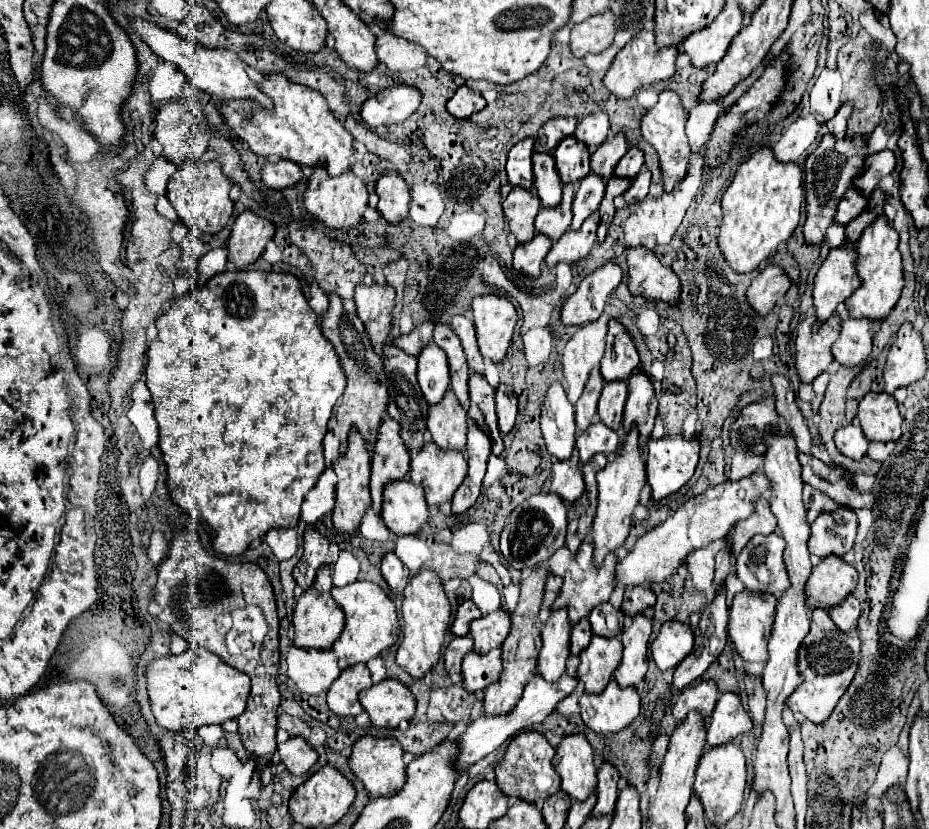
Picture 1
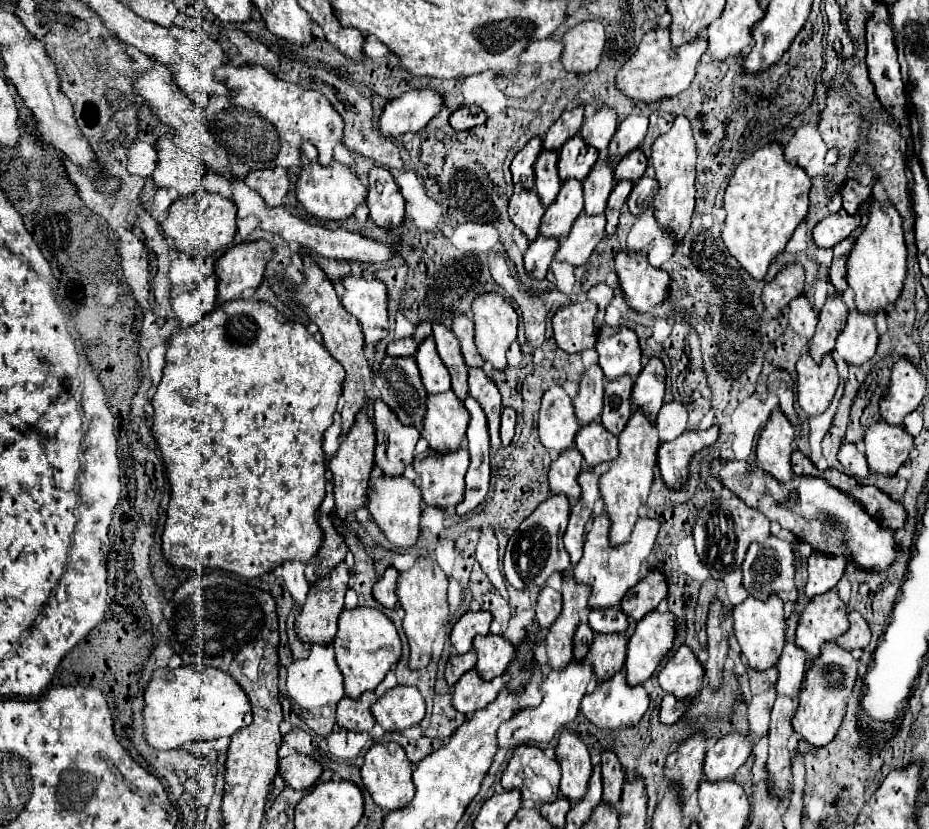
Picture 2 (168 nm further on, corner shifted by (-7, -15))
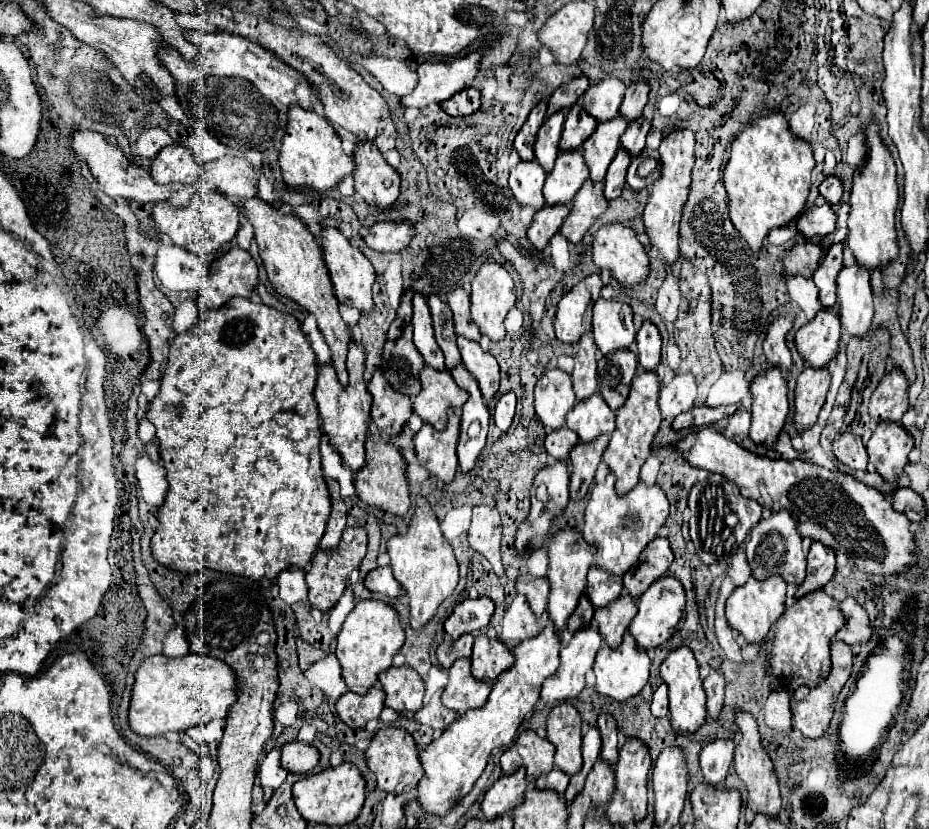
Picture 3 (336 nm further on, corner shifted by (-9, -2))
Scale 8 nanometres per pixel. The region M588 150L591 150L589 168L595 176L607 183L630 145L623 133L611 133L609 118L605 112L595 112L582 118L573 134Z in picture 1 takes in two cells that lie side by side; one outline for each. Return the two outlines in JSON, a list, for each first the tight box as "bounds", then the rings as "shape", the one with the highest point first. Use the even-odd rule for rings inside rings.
[{"bounds":[573,112,611,150],"shape":[[[595,112],[582,118],[573,134],[588,150],[596,150],[604,141],[608,140],[611,133],[609,118],[605,112]]]},{"bounds":[589,133,630,183],"shape":[[[623,133],[610,135],[609,139],[604,141],[604,144],[591,151],[589,161],[591,173],[600,176],[600,179],[607,183],[614,176],[616,163],[620,162],[629,147],[630,145],[625,140]]]}]

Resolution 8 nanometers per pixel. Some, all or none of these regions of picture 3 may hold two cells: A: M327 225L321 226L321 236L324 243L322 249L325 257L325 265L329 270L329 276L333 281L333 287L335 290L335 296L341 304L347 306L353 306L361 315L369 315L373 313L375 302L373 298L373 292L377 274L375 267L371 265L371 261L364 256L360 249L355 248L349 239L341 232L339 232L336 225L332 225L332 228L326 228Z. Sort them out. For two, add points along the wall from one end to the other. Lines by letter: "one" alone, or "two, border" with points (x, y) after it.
A: one

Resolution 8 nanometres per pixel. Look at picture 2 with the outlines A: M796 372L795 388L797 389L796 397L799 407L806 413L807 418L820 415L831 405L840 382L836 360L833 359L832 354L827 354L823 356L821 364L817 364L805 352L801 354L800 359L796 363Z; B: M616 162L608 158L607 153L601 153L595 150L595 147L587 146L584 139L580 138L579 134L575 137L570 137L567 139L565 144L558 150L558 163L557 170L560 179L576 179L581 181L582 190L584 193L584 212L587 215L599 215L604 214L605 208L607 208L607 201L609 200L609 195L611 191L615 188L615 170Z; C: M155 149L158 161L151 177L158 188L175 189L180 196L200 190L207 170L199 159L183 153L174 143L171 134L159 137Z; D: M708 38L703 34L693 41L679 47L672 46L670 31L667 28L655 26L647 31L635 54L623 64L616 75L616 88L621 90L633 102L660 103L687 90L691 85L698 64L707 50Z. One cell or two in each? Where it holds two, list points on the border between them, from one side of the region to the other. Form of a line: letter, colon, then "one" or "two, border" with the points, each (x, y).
A: one
B: two, border (600, 154), (591, 168), (581, 181)
C: one
D: one

